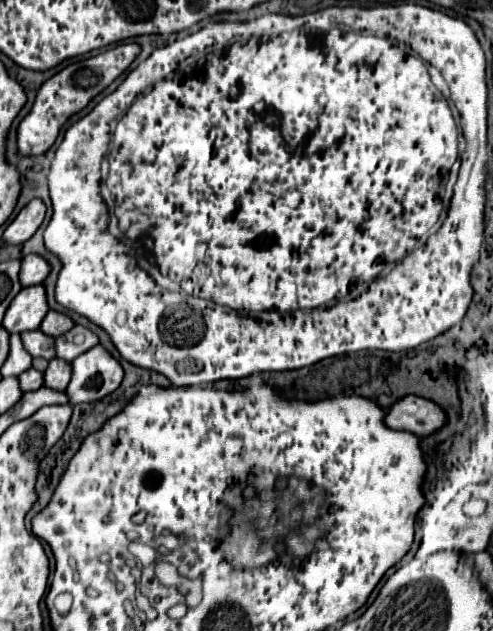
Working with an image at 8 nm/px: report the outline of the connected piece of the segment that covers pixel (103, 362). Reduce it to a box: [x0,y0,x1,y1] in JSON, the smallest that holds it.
[66,345,122,405]

